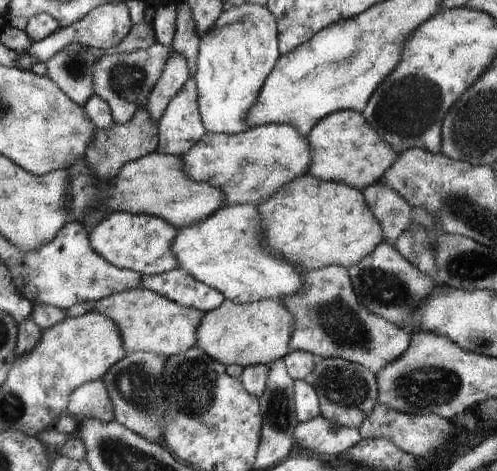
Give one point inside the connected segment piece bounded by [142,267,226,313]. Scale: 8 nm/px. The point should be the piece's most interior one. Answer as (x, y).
(179, 285)

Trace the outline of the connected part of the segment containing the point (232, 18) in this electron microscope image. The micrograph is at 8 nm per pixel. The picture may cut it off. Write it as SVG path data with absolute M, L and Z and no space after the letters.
M242 4L226 6L214 28L199 39L193 78L197 81L201 116L210 133L232 135L250 127L246 124L249 112L281 58L278 32L274 15L266 5Z

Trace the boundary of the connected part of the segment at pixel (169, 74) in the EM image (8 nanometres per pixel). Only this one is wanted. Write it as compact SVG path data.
M173 50L169 62L166 63L165 70L161 74L161 78L153 88L152 94L148 96L148 102L144 106L149 110L150 116L154 120L157 121L161 118L165 108L176 98L177 91L180 91L185 86L190 76L191 69L186 56L182 56L180 52Z

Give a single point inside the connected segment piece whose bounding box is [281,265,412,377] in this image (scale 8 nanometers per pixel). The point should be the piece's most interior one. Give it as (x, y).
(331, 321)

